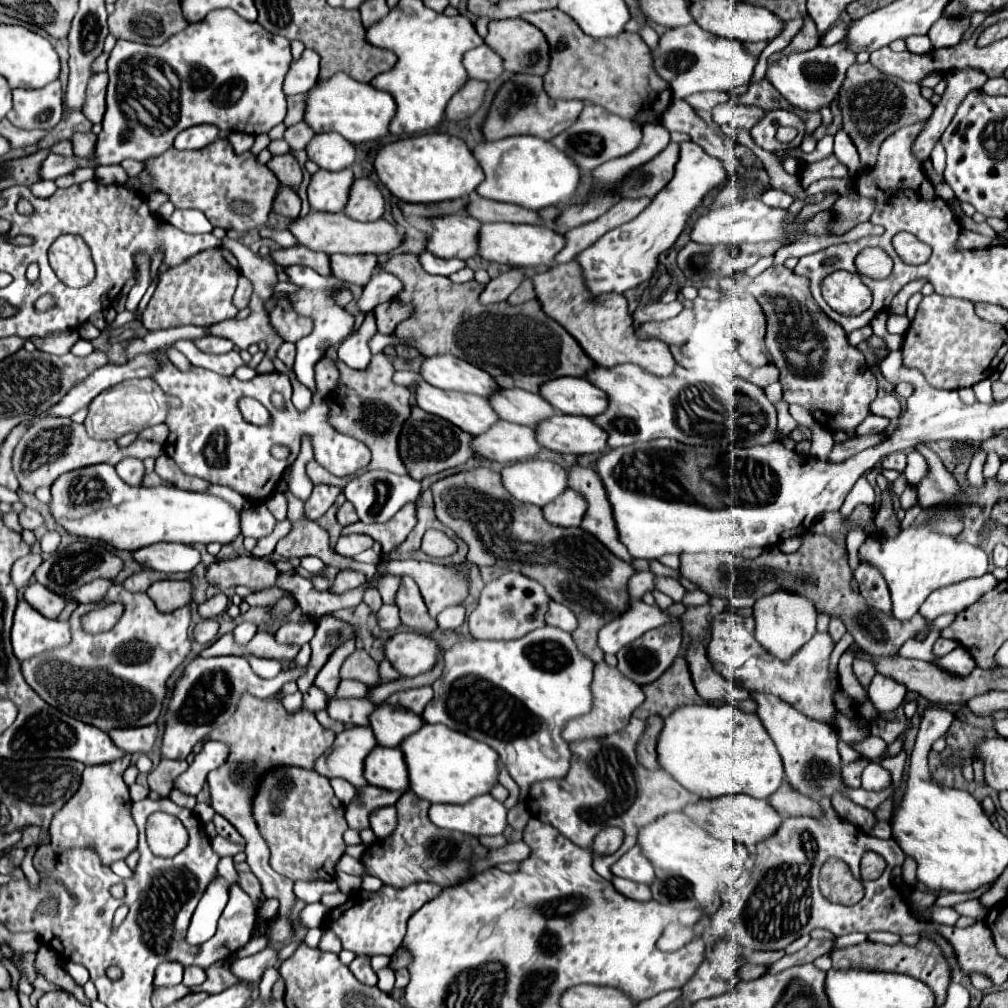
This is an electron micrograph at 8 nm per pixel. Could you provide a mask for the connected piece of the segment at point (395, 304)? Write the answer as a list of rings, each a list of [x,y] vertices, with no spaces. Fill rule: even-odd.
[[[394,298],[392,302],[386,302],[382,306],[376,306],[374,314],[376,314],[378,332],[380,334],[392,334],[394,328],[400,322],[404,322],[406,318],[410,318],[410,312],[412,312],[412,306],[400,302],[398,298]]]

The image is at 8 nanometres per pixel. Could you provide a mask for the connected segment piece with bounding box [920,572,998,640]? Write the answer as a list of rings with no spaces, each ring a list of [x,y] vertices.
[[[988,572],[982,578],[972,578],[966,582],[958,582],[946,588],[940,588],[936,592],[932,592],[926,602],[920,606],[920,614],[926,620],[926,626],[920,630],[922,640],[926,640],[932,622],[940,616],[940,614],[948,614],[948,612],[962,612],[966,610],[970,604],[974,604],[982,594],[986,594],[986,590],[992,590],[998,584],[998,580]]]

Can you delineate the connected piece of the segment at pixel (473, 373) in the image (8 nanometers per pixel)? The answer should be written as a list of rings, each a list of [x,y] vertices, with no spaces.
[[[436,354],[424,358],[424,362],[420,364],[420,374],[424,382],[442,390],[458,390],[486,398],[492,392],[500,390],[490,374],[450,354]]]

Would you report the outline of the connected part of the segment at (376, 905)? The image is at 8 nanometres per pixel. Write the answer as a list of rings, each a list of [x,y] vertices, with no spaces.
[[[414,882],[414,884],[404,886],[404,888],[382,886],[376,892],[358,890],[354,894],[350,894],[350,898],[342,906],[330,910],[328,928],[340,938],[340,942],[346,950],[352,950],[358,956],[360,954],[392,956],[404,940],[408,918],[420,906],[424,906],[426,902],[436,898],[436,894],[442,894],[442,890],[444,890],[442,886],[430,884],[430,882]]]

